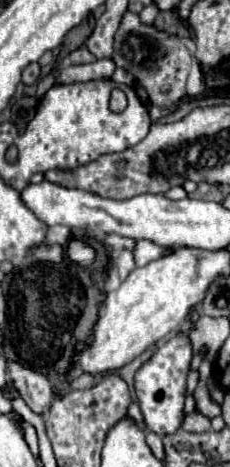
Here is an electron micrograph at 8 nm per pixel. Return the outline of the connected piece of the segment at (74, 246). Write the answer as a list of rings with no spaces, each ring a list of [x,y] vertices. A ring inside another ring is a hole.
[[[71,239],[65,247],[65,255],[79,267],[89,267],[95,261],[95,249],[83,239]]]

